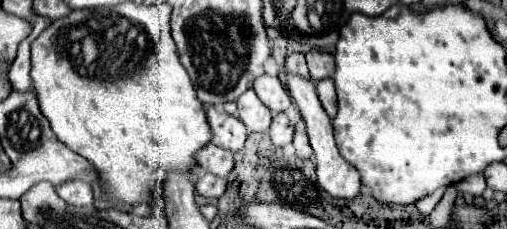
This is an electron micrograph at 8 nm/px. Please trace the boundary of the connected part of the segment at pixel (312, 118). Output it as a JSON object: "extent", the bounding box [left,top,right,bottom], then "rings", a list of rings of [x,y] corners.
{"extent":[286,71,360,199],"rings":[[[286,71],[286,87],[288,87],[288,93],[290,97],[296,101],[298,109],[300,109],[300,115],[306,123],[306,131],[308,131],[308,137],[310,137],[310,145],[314,149],[314,155],[316,155],[316,173],[318,173],[318,185],[320,189],[328,191],[332,197],[340,197],[340,199],[354,199],[358,193],[360,193],[360,173],[346,161],[340,157],[338,149],[336,149],[336,143],[334,143],[334,135],[332,135],[332,123],[330,123],[330,117],[326,115],[326,111],[322,109],[322,103],[316,95],[316,87],[314,87],[314,81],[312,79],[304,79],[296,73],[290,73]]]}

